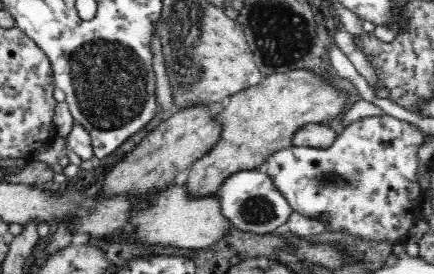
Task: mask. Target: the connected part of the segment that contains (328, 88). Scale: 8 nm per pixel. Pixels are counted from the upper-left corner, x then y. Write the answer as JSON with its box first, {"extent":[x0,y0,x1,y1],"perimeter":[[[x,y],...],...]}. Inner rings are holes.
{"extent":[182,69,353,197],"perimeter":[[[303,69],[275,73],[263,77],[261,83],[229,96],[224,102],[223,110],[214,115],[214,119],[221,126],[219,141],[205,155],[197,158],[197,161],[194,161],[184,173],[185,177],[182,180],[190,197],[205,197],[205,195],[215,194],[219,186],[230,175],[238,171],[259,168],[272,153],[293,146],[293,135],[304,125],[327,123],[341,117],[347,97],[353,101],[351,94],[335,90],[329,83],[329,79],[323,80],[321,76],[311,70]]]}

